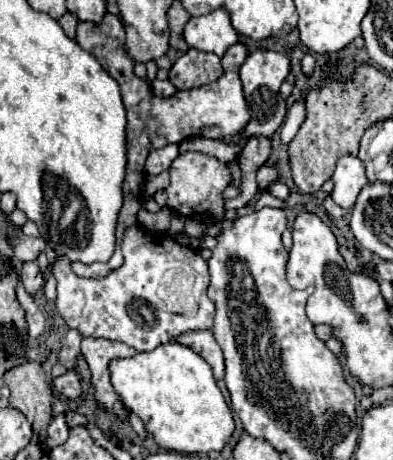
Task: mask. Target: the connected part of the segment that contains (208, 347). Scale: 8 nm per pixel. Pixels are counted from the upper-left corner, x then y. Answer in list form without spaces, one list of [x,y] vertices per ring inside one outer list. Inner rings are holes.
[[[200,330],[200,332],[188,332],[178,338],[180,344],[192,348],[196,354],[200,354],[212,368],[214,378],[220,380],[224,378],[224,356],[220,346],[214,340],[214,334],[210,330]]]

